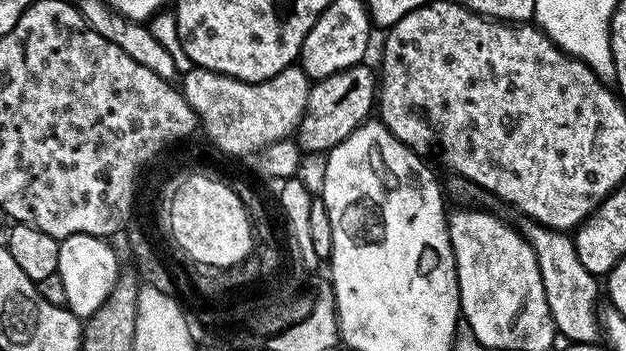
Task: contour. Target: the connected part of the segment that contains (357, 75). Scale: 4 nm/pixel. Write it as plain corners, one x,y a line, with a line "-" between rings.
368,63
351,65
348,69
338,71
329,77
321,77
308,90
306,111
300,120
298,144
305,154
327,154
346,135
350,135
365,121
369,120
372,104
378,93
378,77
372,74

